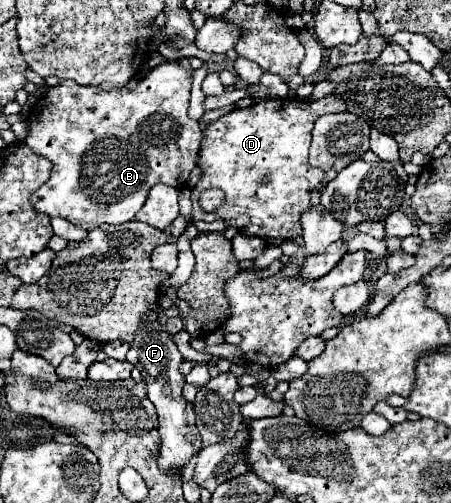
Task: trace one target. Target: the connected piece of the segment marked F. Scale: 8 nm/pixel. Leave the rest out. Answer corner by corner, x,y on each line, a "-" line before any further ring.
155,304
155,308
143,316
143,320
139,322
139,330
135,332
135,338
127,352
127,360
135,368
141,370
143,380
147,384
147,396
157,408
159,434
161,434
159,466
161,466
161,470
171,470
171,468
183,468
187,464
187,460
195,452
201,450
201,434
197,430
193,404
183,398
185,376
179,370
183,358
181,358
175,342
171,340
171,336
159,324
161,316
163,316
163,310
159,304

